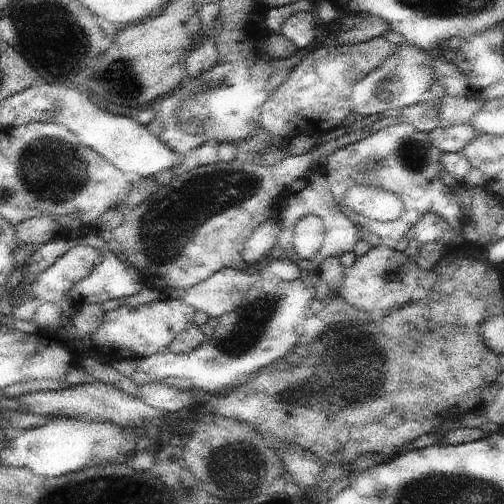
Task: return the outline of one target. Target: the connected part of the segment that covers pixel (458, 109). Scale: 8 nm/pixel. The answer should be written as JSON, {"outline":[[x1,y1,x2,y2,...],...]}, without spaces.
{"outline":[[443,96,440,105,440,127,449,127,470,122,476,112,480,112,484,99,474,99,470,96,452,97]]}

